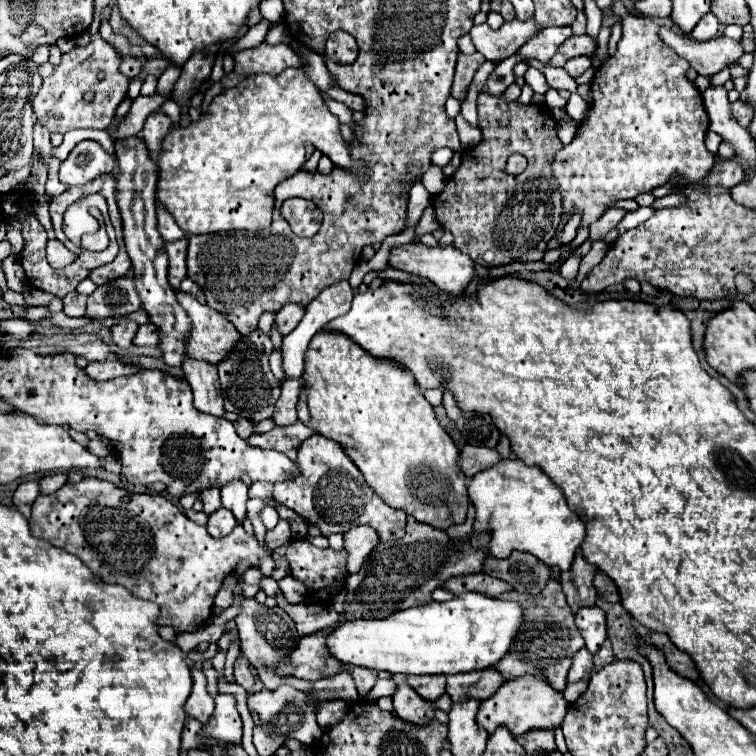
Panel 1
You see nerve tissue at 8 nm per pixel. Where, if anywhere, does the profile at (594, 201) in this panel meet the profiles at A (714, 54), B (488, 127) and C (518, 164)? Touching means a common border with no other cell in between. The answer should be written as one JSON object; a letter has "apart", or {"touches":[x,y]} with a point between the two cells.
{"A":{"touches":[672,48]},"B":{"touches":[556,180]},"C":"apart"}

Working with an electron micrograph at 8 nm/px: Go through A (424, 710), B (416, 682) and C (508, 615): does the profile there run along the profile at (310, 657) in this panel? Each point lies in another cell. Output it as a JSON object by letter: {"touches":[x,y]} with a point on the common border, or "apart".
{"A":"apart","B":"apart","C":{"touches":[331,653]}}

